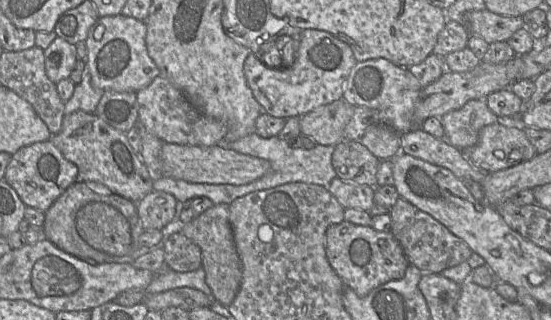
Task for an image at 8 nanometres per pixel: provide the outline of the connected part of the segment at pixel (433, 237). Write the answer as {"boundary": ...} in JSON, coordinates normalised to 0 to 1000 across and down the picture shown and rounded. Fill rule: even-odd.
{"boundary":[[[724,616],[708,653],[710,725],[728,766],[744,825],[768,853],[799,856],[804,844],[848,819],[858,784],[782,672]]]}

